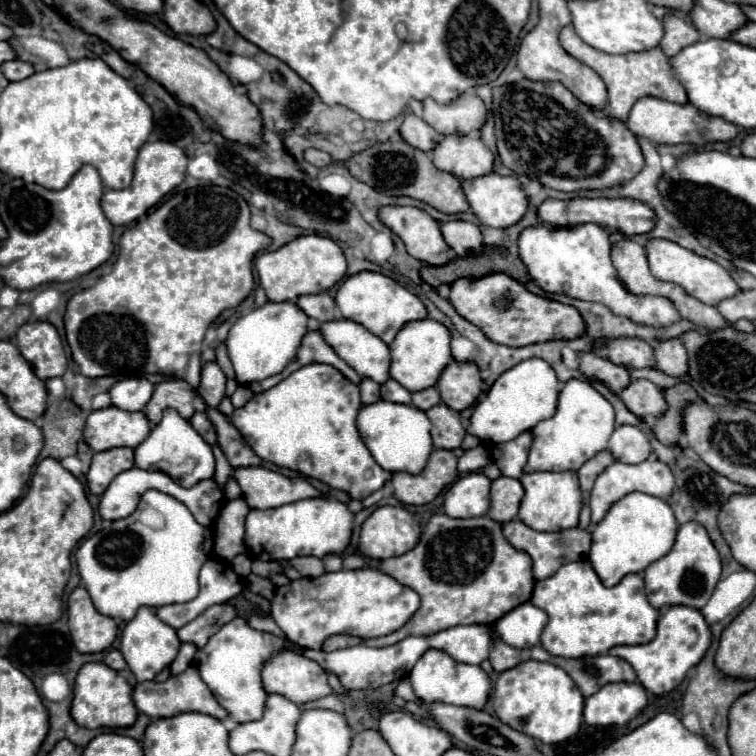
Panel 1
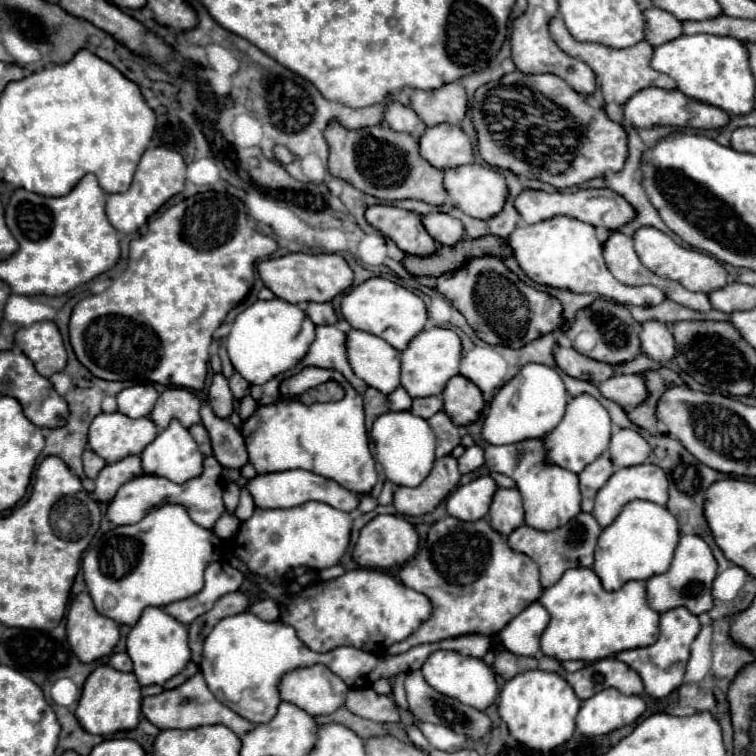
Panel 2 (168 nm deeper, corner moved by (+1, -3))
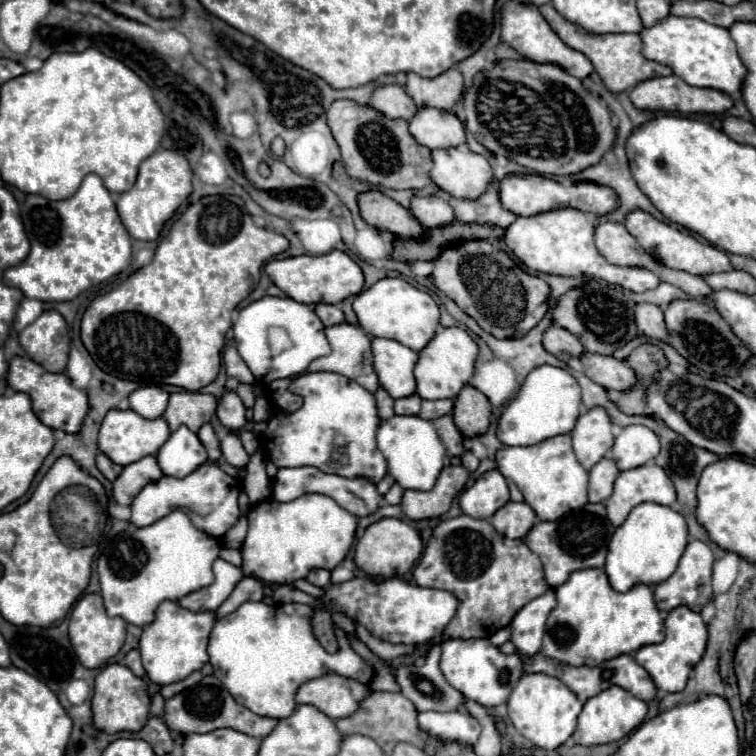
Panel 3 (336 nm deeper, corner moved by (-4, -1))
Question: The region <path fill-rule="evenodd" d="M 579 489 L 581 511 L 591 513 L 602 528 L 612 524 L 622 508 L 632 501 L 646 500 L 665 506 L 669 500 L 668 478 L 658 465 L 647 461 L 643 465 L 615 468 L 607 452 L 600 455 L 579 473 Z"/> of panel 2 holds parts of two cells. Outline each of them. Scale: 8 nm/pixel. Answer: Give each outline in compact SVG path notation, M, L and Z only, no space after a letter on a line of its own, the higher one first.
M607 452L596 458L579 473L579 489L581 492L581 511L591 513L595 498L600 488L607 484L608 479L617 471Z
M647 461L643 465L617 468L617 471L608 479L607 484L603 485L603 488L600 488L599 493L597 493L591 515L597 519L602 528L608 527L618 517L622 508L635 500L652 501L652 503L663 506L667 504L669 500L669 482L666 474L658 465Z

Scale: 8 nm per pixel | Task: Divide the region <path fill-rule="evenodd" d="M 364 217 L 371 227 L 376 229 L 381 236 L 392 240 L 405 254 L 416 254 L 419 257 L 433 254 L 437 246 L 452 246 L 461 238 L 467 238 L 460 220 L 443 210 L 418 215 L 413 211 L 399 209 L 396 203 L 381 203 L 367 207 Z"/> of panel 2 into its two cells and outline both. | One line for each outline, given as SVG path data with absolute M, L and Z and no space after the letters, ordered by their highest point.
M396 203L367 207L364 217L371 227L392 240L405 254L426 257L437 249L436 241L421 224L421 215L399 209Z
M443 210L421 215L421 224L424 225L432 240L436 241L437 246L452 246L461 238L467 238L460 220Z

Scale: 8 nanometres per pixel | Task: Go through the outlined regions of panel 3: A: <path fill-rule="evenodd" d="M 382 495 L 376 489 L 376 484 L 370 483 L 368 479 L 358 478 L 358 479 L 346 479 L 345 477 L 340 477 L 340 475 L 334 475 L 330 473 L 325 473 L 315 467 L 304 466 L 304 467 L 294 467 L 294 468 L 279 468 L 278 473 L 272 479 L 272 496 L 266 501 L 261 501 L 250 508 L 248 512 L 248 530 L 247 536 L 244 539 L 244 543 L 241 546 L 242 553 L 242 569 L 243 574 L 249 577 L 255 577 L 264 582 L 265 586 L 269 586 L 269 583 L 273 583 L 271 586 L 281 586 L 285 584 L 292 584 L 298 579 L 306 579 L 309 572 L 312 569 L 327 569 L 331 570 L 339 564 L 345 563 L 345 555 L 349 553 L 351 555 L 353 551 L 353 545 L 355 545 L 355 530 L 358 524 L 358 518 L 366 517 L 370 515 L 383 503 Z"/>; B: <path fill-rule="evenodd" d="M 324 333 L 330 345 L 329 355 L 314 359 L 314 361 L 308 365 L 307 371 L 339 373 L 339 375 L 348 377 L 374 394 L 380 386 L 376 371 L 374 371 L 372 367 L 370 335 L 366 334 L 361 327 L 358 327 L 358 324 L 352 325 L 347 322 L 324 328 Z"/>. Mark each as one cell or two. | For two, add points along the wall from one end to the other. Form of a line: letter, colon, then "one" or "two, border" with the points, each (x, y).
A: two, border (270, 497), (279, 502), (286, 502), (302, 494), (313, 492), (324, 494), (357, 518)
B: one

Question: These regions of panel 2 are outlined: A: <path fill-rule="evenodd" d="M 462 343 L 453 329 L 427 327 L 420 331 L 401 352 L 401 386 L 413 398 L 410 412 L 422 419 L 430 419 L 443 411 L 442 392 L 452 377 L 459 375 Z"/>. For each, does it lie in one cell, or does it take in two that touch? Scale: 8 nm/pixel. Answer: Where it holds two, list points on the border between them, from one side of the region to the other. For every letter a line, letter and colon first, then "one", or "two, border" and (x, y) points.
A: two, border (441, 396), (430, 395), (413, 398)

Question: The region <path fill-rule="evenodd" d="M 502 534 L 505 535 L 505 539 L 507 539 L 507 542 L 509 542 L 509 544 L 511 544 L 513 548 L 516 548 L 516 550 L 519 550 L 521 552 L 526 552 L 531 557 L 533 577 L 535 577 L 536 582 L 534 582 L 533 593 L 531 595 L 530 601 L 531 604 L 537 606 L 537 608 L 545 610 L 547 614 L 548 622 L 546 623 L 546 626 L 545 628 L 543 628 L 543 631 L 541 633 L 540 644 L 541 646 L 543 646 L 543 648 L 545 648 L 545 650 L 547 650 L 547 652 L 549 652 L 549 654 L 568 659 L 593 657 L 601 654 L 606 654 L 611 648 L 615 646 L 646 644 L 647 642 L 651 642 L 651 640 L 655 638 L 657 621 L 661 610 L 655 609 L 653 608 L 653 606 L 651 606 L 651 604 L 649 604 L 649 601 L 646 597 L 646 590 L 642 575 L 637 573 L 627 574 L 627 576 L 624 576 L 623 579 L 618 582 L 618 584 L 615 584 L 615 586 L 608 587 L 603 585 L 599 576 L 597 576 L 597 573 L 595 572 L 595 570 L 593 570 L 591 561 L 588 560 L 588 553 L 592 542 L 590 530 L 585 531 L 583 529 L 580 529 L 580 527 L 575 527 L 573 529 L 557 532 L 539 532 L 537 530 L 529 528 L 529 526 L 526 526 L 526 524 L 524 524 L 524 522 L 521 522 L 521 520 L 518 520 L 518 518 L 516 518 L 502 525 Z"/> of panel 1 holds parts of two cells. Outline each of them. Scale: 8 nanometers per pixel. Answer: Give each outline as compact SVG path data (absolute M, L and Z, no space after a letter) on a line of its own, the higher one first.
M518 518L503 524L502 534L505 535L505 539L513 548L529 554L532 560L533 577L536 580L549 578L554 571L558 570L558 567L563 566L568 561L576 561L588 557L592 542L590 530L585 531L580 529L580 527L575 527L557 532L539 532L526 526Z
M588 557L568 561L558 567L549 578L534 582L531 604L545 610L548 622L540 636L540 644L553 656L575 659L606 654L619 645L636 645L651 642L656 636L656 627L661 610L653 608L646 597L644 579L641 574L624 576L615 586L605 586L593 570Z

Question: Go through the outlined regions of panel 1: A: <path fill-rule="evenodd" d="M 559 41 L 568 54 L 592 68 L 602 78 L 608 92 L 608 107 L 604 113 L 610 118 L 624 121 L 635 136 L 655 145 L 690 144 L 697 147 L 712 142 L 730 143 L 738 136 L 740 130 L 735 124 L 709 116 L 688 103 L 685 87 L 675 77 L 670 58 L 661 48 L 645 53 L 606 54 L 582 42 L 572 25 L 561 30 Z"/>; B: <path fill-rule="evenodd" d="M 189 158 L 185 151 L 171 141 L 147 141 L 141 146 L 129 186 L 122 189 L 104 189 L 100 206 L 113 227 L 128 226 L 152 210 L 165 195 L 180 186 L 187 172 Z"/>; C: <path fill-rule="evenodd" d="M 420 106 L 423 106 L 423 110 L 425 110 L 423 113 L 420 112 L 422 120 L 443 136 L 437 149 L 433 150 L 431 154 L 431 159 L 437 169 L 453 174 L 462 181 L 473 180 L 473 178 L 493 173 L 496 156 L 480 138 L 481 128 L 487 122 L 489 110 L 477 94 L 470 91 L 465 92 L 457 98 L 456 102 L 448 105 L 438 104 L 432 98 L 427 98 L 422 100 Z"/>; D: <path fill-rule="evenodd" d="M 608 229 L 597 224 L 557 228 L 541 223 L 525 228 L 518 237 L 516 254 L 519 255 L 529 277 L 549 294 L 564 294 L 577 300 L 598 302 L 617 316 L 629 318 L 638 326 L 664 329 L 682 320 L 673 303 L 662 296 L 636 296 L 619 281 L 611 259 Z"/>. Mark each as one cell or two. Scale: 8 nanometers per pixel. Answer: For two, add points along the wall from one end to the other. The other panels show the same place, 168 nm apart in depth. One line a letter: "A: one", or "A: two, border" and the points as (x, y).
A: two, border (688, 103), (680, 104), (661, 97), (647, 95), (641, 97), (630, 108), (625, 121)
B: one
C: two, border (479, 133), (449, 134), (443, 137)
D: one

